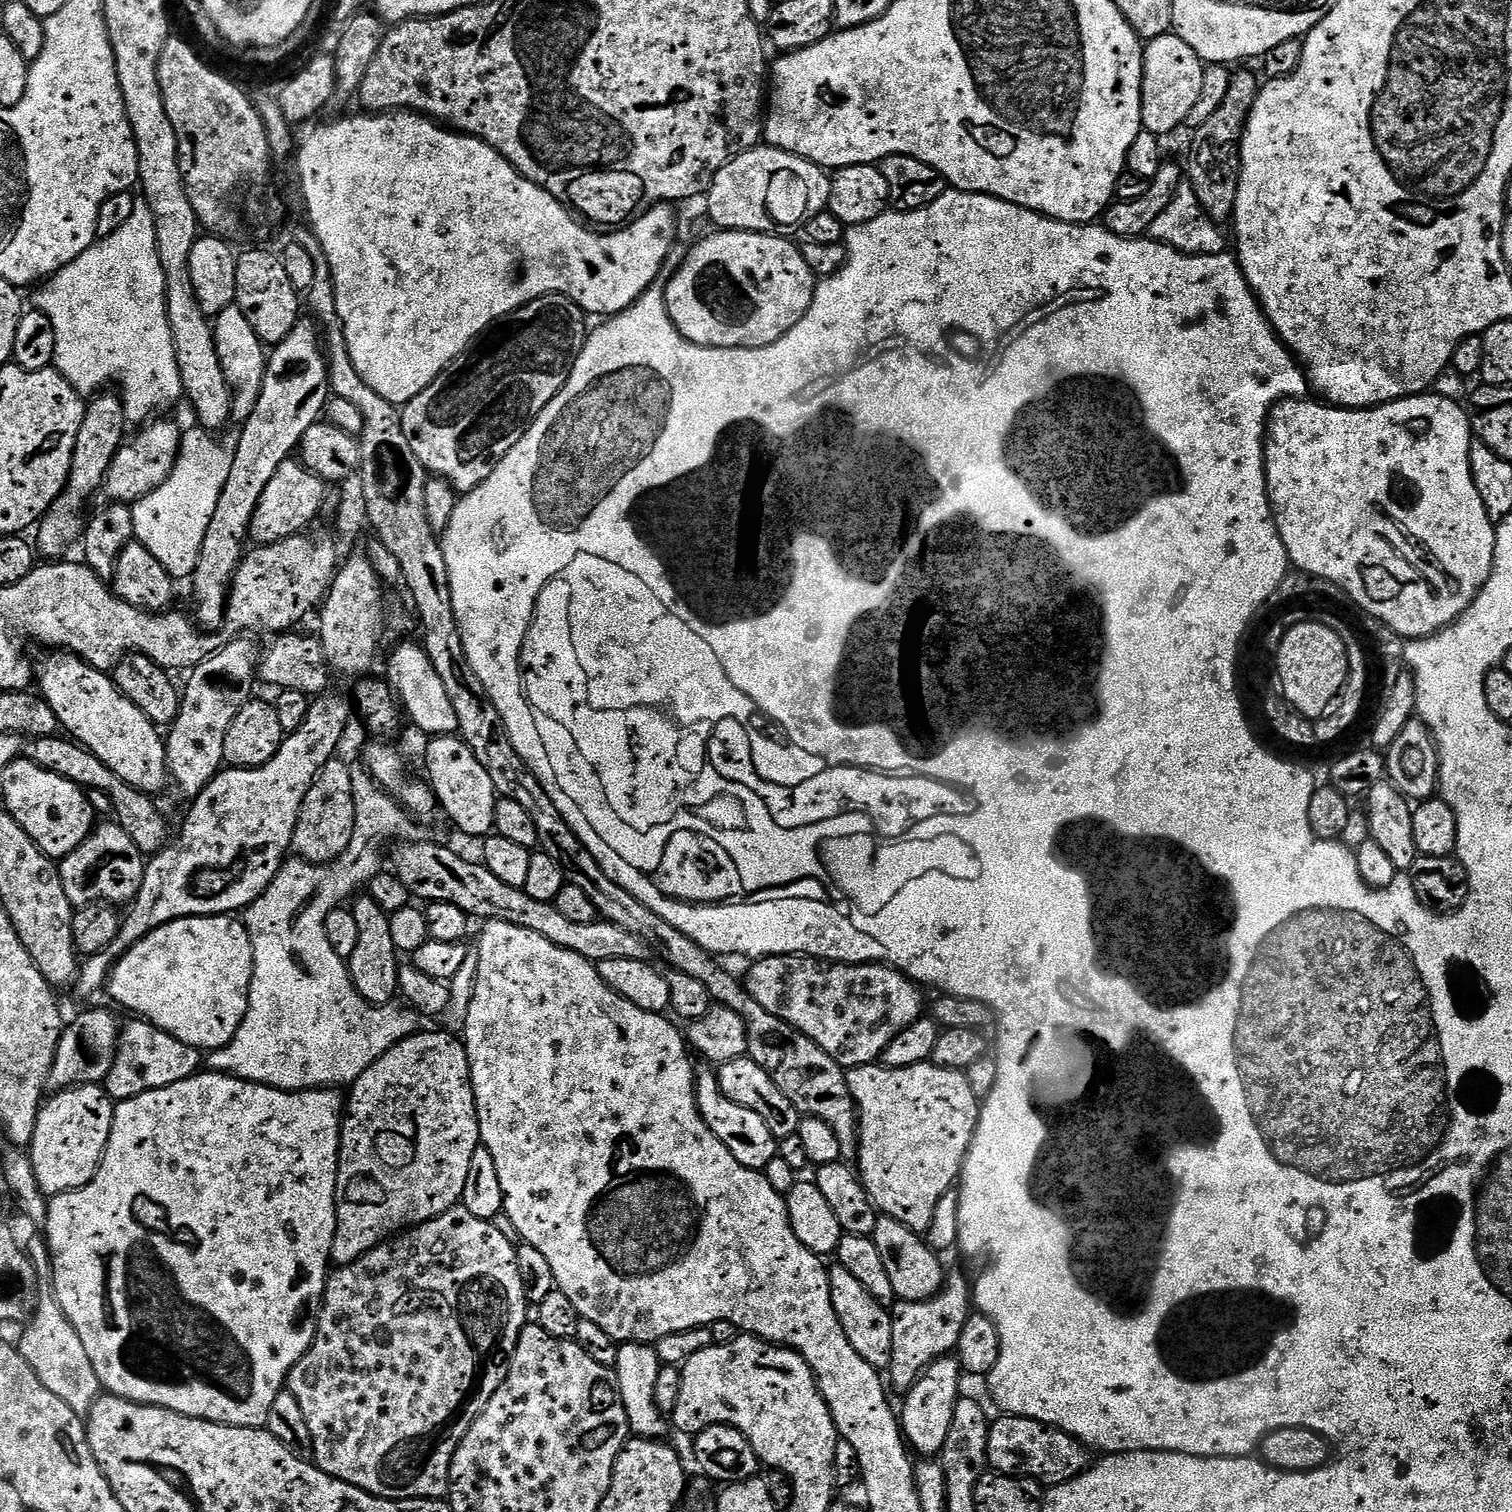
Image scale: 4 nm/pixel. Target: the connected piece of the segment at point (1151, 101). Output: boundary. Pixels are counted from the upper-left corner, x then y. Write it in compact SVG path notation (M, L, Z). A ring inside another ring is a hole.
M1175 34L1159 36L1144 44L1144 77L1142 78L1142 128L1155 136L1167 138L1175 128L1188 124L1190 110L1202 94L1205 63L1182 38Z

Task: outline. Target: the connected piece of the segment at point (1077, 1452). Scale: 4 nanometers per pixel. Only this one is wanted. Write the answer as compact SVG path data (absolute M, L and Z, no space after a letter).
M1007 1414L993 1419L988 1430L988 1463L993 1473L1001 1476L1018 1476L1022 1480L1033 1480L1045 1489L1053 1488L1081 1476L1090 1466L1089 1449L1079 1440L1068 1436L1057 1428L1039 1424L1037 1420Z

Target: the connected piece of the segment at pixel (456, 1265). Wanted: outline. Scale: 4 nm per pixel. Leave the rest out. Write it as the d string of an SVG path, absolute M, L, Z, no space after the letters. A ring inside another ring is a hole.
M457 1206L451 1208L449 1212L443 1212L441 1216L435 1216L433 1220L427 1220L425 1224L418 1224L415 1228L399 1233L395 1238L379 1244L376 1248L372 1248L365 1256L359 1256L353 1264L345 1264L329 1275L328 1282L324 1286L324 1298L320 1306L320 1319L316 1322L316 1337L312 1339L312 1345L308 1353L289 1372L286 1385L287 1391L292 1392L294 1398L298 1398L298 1406L302 1406L302 1415L306 1417L306 1426L310 1426L312 1460L316 1467L350 1486L358 1486L362 1490L369 1492L370 1495L380 1496L384 1500L444 1500L447 1497L450 1466L452 1465L454 1454L458 1450L462 1438L466 1438L470 1426L474 1426L478 1414L482 1414L486 1410L486 1402L490 1402L490 1398L494 1398L498 1386L502 1386L502 1382L508 1373L508 1363L514 1354L514 1346L518 1346L520 1332L524 1329L524 1325L529 1319L528 1311L530 1311L530 1305L526 1294L522 1290L522 1277L518 1275L516 1249L517 1245L513 1241L508 1240L506 1234L502 1234L502 1230L498 1230L493 1221L474 1218L474 1214L470 1214L470 1210Z

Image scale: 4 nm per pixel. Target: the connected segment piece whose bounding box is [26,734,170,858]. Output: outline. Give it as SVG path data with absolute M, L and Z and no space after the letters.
M63 735L55 736L37 736L31 741L32 744L26 748L27 759L32 760L38 766L58 774L58 778L66 778L74 782L78 787L88 790L102 790L106 798L110 798L112 803L112 812L114 813L115 823L119 824L126 834L138 846L138 850L144 853L145 857L151 858L160 852L169 843L168 824L164 821L162 813L156 809L156 804L151 795L146 792L139 792L136 788L131 788L102 758L98 758L89 748L84 748L71 738L65 738Z

